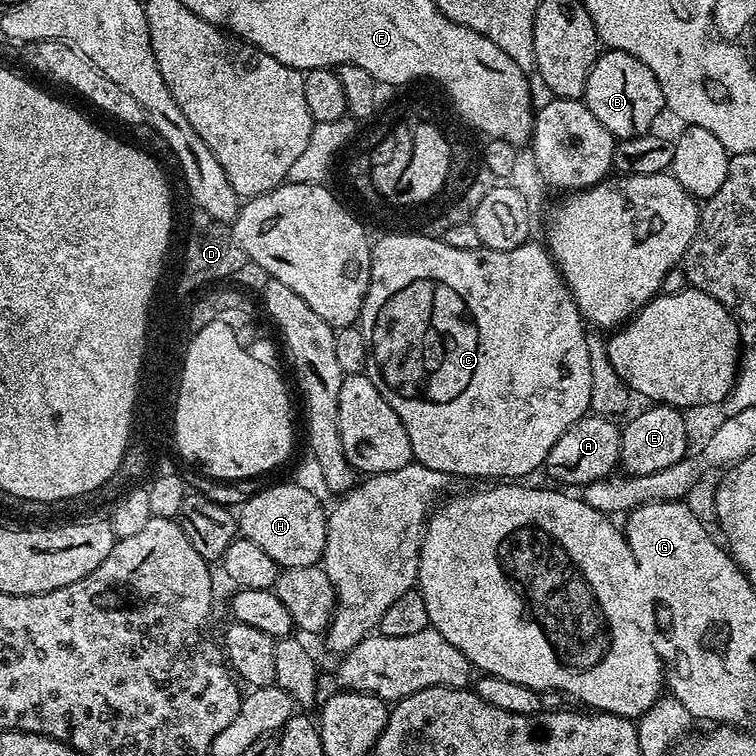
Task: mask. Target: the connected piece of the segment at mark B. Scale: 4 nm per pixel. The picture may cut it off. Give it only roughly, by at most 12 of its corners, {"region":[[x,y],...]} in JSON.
{"region":[[609,48],[584,105],[616,140],[646,136],[662,86],[634,54]]}

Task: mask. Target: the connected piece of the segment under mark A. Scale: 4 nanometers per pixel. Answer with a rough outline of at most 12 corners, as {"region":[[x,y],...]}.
{"region":[[582,417],[550,446],[543,471],[583,486],[620,464],[621,425]]}

